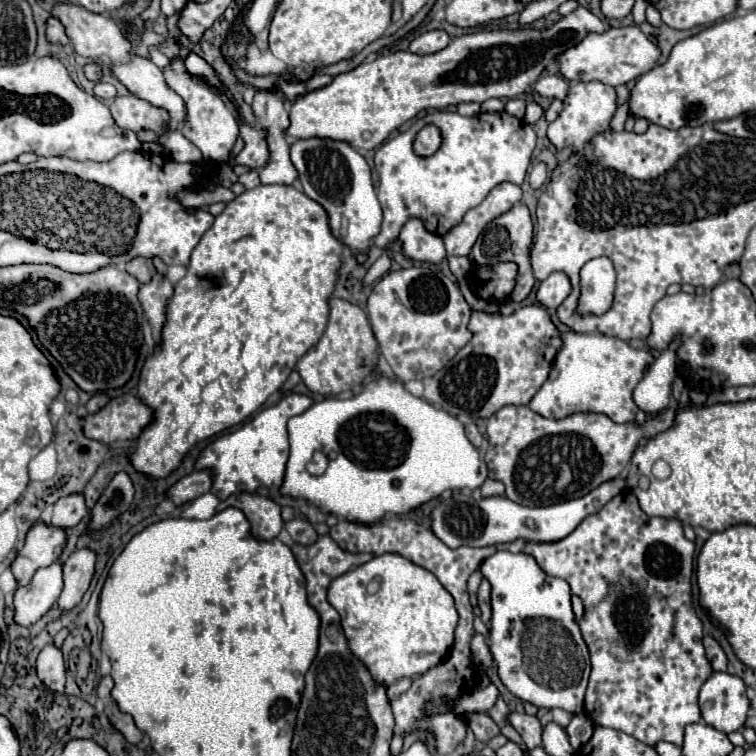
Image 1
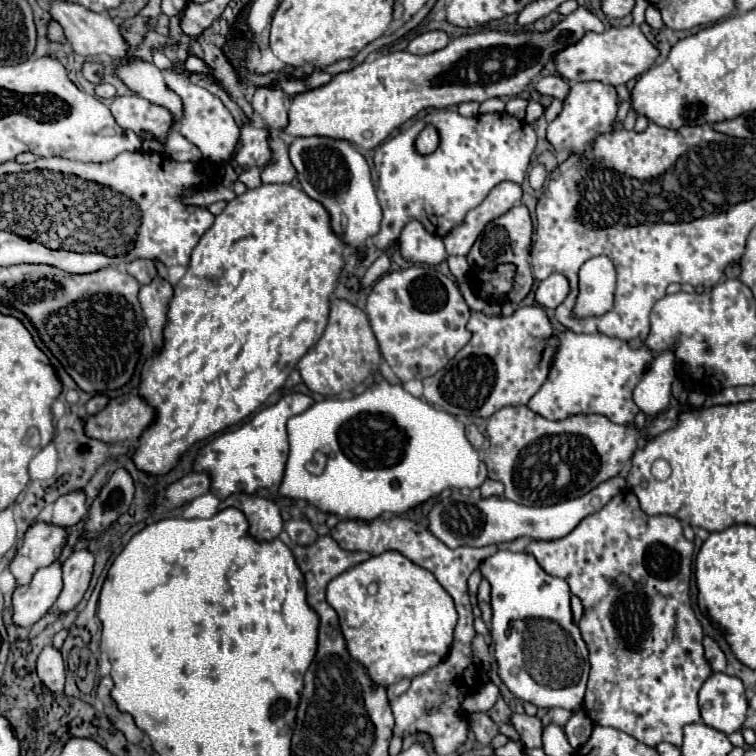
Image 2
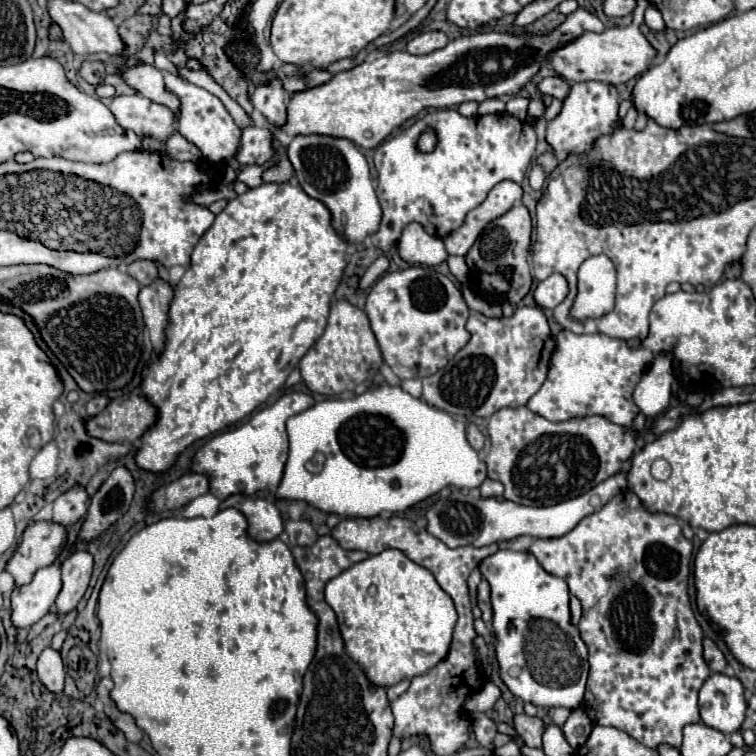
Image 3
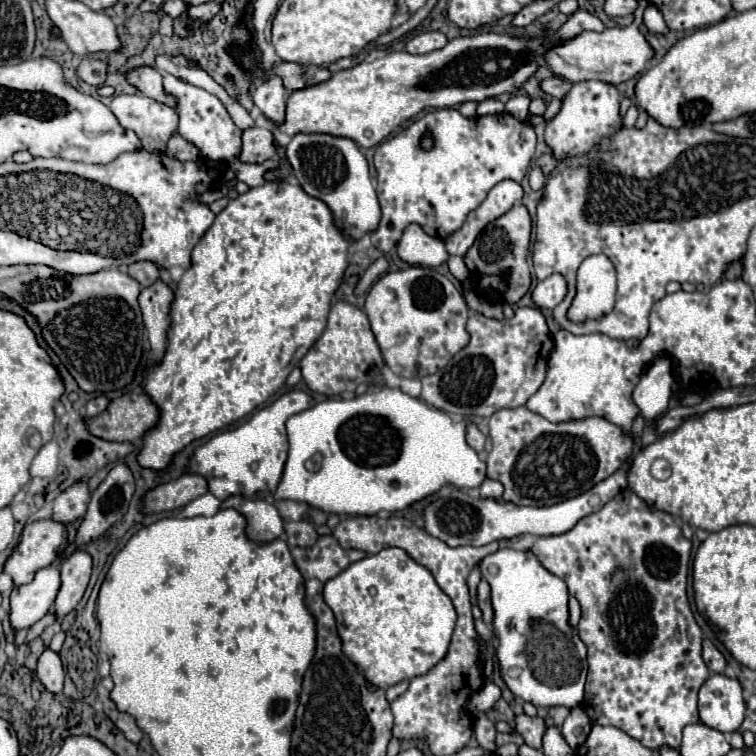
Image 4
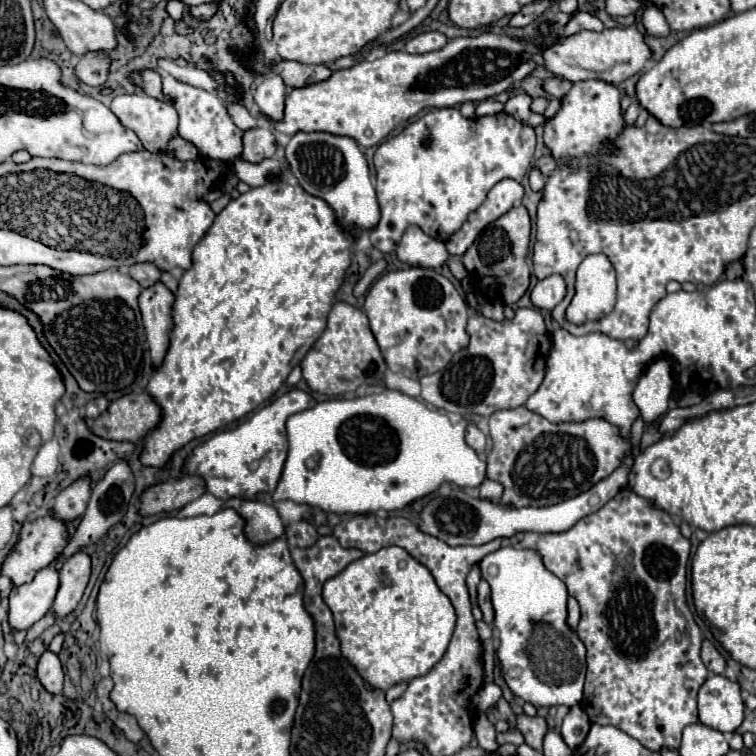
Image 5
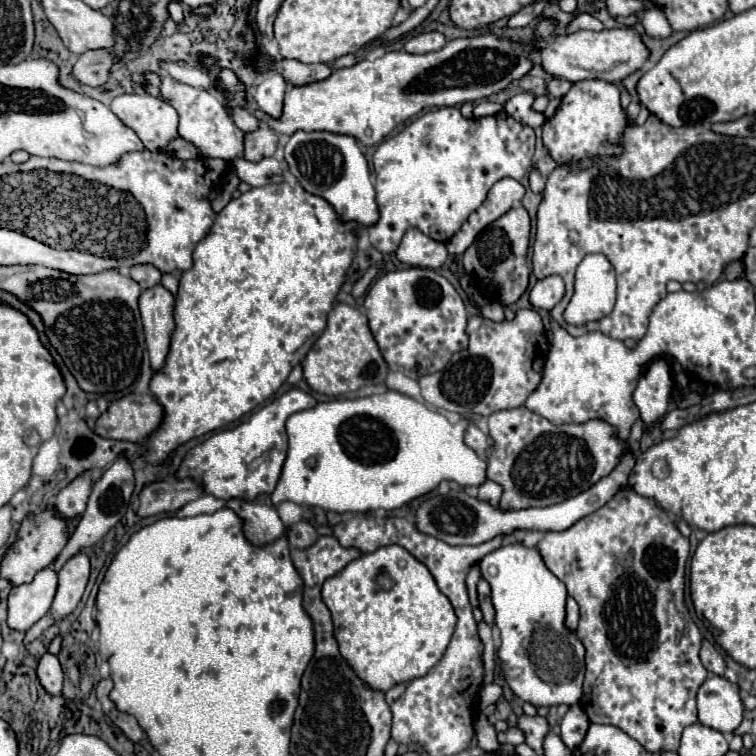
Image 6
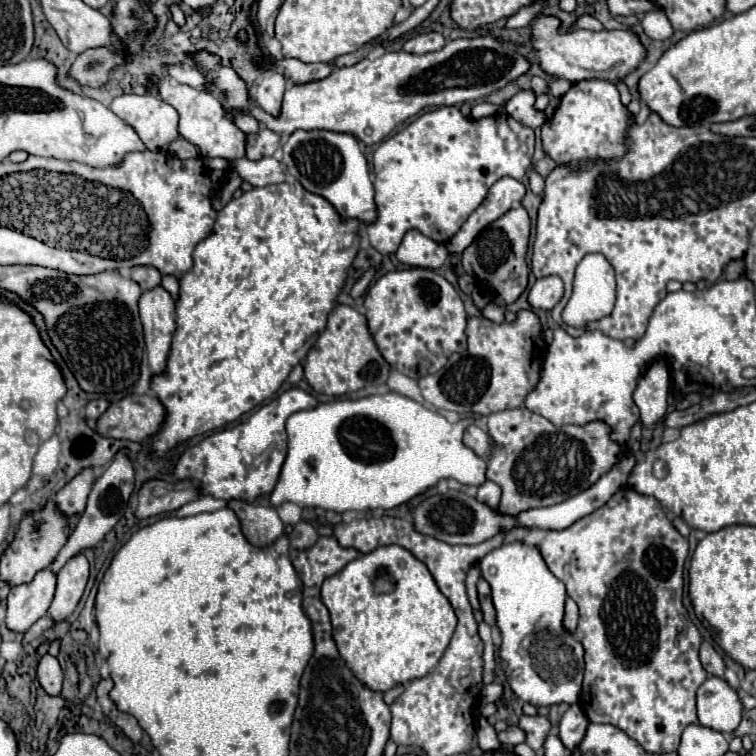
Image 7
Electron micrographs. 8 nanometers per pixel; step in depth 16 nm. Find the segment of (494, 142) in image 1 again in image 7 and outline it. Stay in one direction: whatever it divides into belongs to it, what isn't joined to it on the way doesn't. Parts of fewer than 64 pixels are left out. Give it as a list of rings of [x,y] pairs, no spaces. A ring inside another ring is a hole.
[[[442,106],[430,110],[408,124],[402,132],[384,140],[374,152],[374,204],[376,220],[368,224],[370,244],[380,254],[394,254],[408,230],[418,230],[434,242],[446,244],[464,220],[484,200],[488,188],[502,176],[522,180],[528,166],[532,164],[534,152],[534,130],[520,124],[512,116],[496,114],[482,120],[464,118],[456,106]]]

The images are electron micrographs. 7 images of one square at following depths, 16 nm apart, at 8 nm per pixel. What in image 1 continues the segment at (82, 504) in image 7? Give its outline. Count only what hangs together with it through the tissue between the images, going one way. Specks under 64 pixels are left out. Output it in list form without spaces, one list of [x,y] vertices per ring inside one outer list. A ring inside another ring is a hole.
[[[68,494],[54,504],[52,526],[58,528],[72,528],[88,514],[84,504],[84,494]]]

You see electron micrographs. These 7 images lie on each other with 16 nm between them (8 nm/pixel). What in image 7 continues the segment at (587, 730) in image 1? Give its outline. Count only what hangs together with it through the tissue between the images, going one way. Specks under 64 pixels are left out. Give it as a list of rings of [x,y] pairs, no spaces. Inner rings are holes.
[[[572,704],[562,716],[562,726],[558,728],[558,736],[568,750],[574,750],[576,744],[580,744],[580,740],[584,738],[586,728],[588,728],[588,718],[584,716],[578,704]]]

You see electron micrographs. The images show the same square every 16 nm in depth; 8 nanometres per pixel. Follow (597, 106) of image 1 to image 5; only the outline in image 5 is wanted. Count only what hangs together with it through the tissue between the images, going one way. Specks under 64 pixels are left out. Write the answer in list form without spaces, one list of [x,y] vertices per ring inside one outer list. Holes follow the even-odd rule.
[[[602,80],[574,82],[570,92],[562,98],[562,106],[552,120],[544,124],[544,144],[556,162],[582,158],[596,152],[614,152],[608,142],[624,130],[624,114],[620,108],[620,90]]]

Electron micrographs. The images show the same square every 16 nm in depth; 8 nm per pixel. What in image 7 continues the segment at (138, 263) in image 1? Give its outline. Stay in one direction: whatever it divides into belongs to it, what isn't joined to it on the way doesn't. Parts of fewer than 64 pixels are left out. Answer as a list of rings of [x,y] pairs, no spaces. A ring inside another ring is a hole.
[[[136,266],[136,268],[132,268],[132,280],[136,280],[144,292],[160,286],[160,278],[162,278],[160,272],[156,268],[152,268],[152,266]]]

